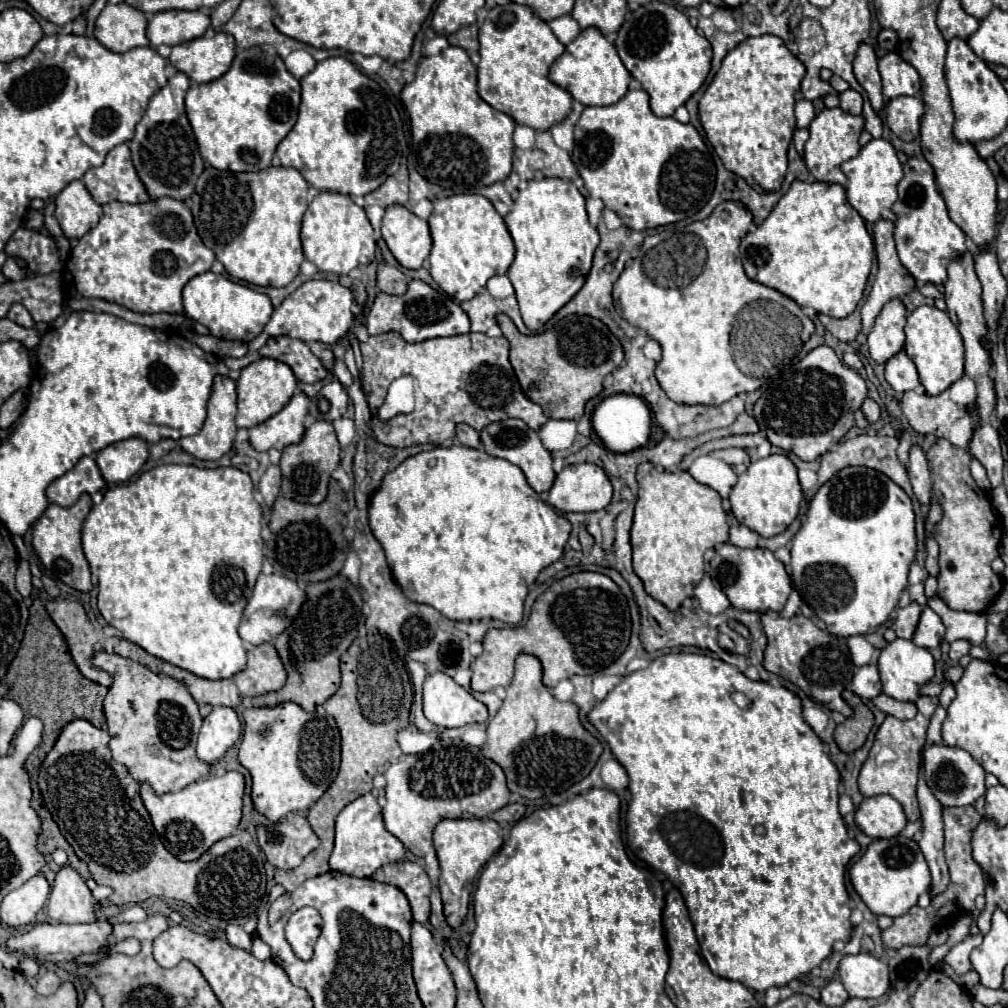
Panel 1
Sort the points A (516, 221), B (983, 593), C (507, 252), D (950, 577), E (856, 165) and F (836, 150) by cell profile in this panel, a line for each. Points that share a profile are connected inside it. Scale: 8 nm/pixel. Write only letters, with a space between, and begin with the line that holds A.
A
B D
C
E
F

